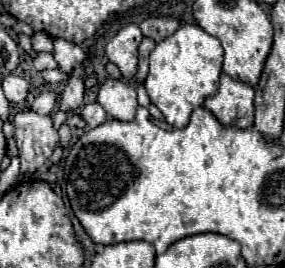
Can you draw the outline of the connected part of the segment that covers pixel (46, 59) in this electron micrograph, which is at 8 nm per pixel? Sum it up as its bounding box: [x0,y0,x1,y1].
[33,52,59,70]

